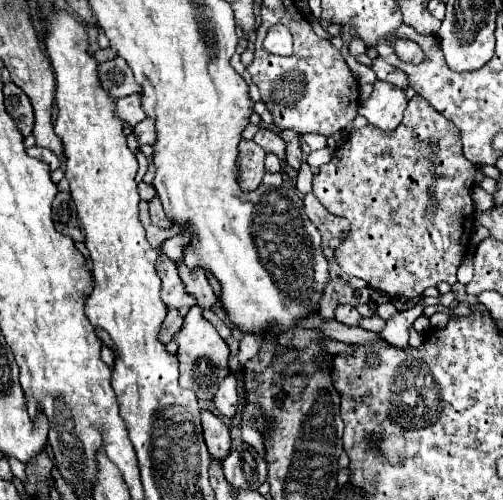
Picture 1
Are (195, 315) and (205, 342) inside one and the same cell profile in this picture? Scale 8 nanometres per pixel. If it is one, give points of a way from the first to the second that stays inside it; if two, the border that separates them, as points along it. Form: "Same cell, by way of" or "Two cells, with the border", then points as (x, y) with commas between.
Same cell, by way of (198, 331)

